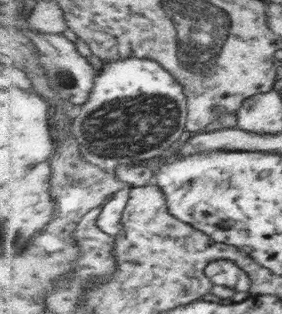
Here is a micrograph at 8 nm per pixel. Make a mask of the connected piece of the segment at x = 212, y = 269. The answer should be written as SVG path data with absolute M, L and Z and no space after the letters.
M217 260L216 263L210 263L207 267L207 275L212 278L218 286L229 286L237 292L247 292L252 295L252 279L237 262L233 260Z

